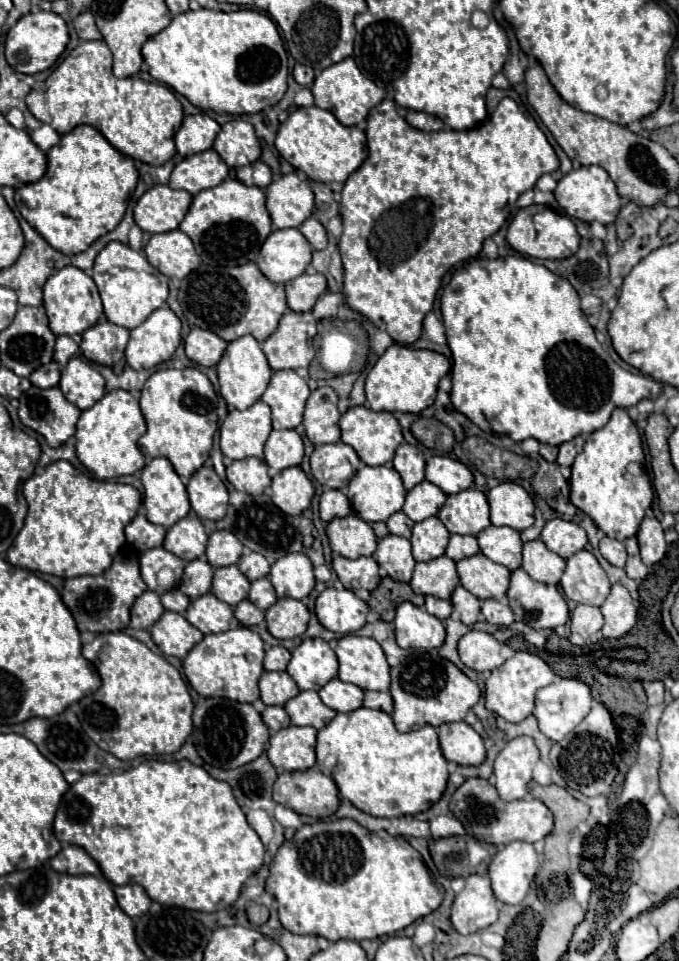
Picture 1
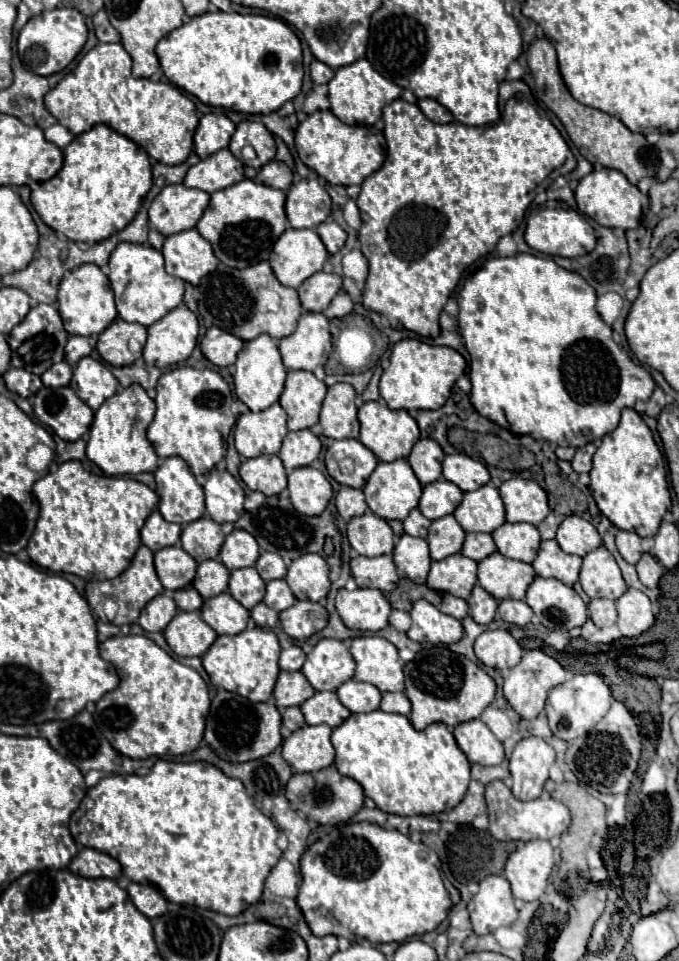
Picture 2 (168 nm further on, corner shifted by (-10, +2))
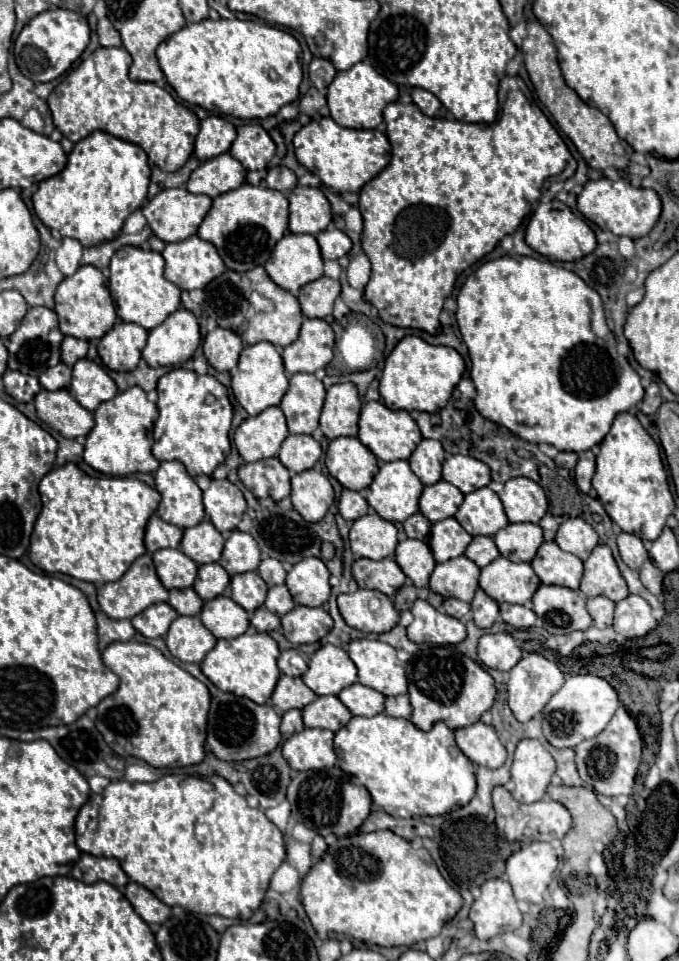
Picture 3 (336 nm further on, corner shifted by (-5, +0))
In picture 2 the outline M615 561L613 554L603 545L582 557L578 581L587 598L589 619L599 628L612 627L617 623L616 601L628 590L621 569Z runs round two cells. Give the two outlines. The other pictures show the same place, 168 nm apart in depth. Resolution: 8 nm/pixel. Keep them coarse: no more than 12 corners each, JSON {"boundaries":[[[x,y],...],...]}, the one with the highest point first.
{"boundaries":[[[603,545],[582,557],[587,600],[617,601],[628,590]],[[587,600],[589,619],[599,628],[617,623],[616,601]]]}

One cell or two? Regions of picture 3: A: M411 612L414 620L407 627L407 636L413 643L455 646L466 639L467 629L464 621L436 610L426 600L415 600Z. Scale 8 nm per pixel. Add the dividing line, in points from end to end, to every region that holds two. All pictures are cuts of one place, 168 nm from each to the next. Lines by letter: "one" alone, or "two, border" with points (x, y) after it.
A: one

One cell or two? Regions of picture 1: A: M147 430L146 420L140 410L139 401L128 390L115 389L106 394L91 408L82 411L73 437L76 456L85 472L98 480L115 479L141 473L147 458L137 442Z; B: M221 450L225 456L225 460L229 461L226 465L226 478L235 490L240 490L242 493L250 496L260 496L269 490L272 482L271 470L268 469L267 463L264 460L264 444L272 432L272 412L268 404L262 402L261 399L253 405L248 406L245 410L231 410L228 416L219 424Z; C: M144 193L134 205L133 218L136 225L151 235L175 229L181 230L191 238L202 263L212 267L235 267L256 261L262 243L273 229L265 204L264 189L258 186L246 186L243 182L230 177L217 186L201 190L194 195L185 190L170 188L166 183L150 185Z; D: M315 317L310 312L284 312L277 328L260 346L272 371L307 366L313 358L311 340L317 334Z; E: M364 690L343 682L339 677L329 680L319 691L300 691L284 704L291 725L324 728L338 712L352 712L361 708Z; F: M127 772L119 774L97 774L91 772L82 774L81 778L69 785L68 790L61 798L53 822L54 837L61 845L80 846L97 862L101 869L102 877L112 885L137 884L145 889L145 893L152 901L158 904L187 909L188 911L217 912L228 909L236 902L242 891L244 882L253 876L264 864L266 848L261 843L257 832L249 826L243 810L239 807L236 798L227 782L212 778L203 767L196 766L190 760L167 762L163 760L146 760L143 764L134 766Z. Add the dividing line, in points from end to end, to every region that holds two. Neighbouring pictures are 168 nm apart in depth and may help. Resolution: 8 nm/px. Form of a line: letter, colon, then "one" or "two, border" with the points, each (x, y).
A: one
B: two, border (263, 457), (248, 456), (229, 462)
C: two, border (192, 195), (188, 209), (178, 223), (178, 228)
D: one
E: two, border (318, 691), (320, 699), (336, 712)
F: one

